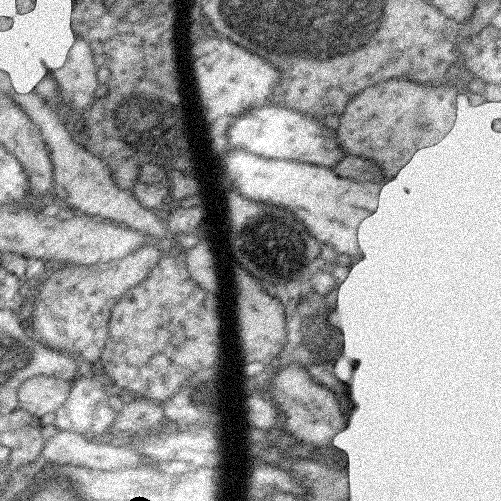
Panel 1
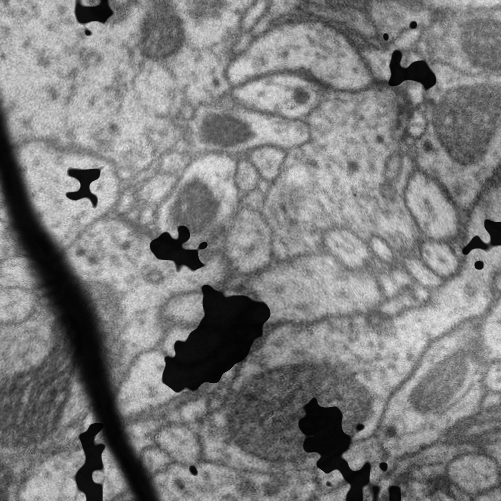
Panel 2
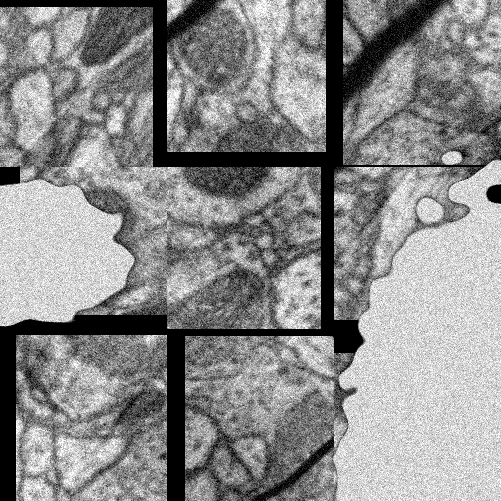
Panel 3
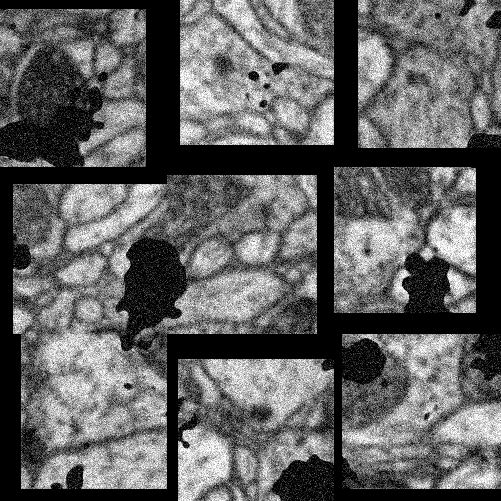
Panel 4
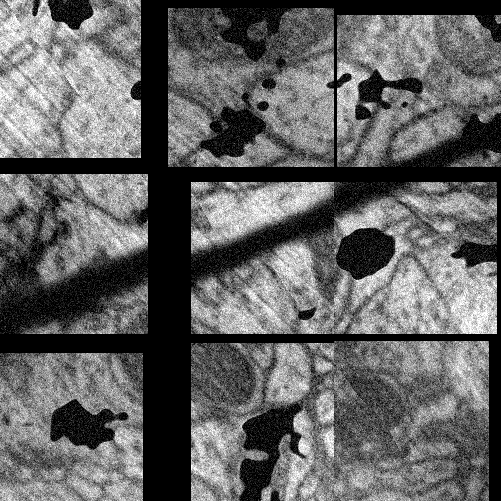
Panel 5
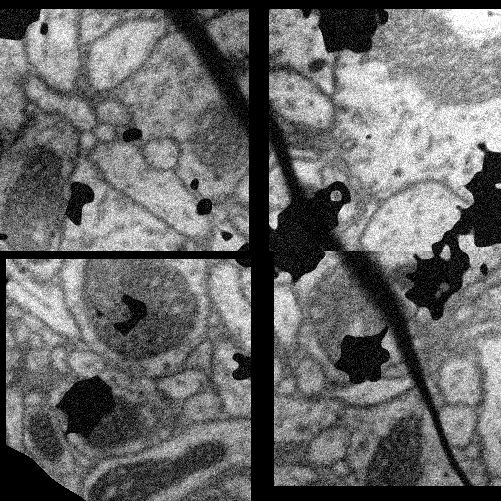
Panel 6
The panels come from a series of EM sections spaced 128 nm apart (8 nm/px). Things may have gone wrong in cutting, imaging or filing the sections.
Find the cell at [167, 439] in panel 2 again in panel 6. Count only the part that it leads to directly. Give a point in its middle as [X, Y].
[181, 383]

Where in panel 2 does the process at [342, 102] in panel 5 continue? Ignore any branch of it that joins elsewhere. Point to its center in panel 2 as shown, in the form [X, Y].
[315, 50]

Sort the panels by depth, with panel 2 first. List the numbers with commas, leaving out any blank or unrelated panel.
2, 6, 4, 3, 1, 5

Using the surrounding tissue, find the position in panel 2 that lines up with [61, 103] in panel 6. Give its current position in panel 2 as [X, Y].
[476, 280]

